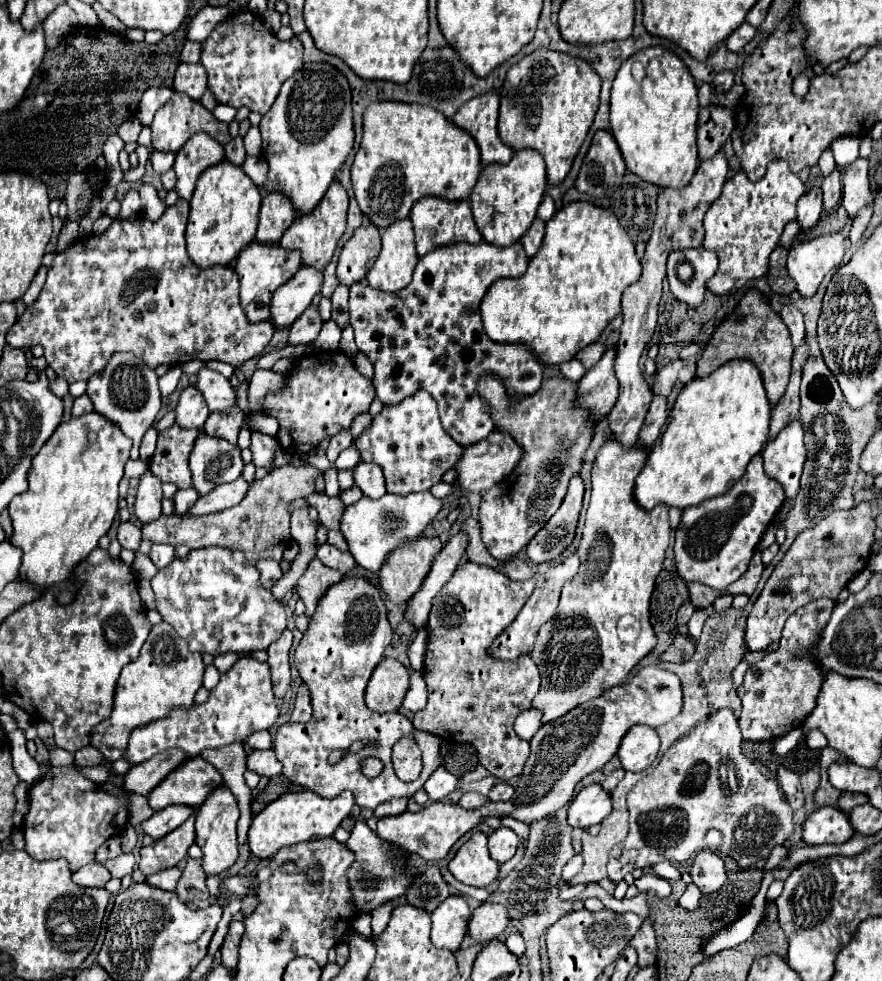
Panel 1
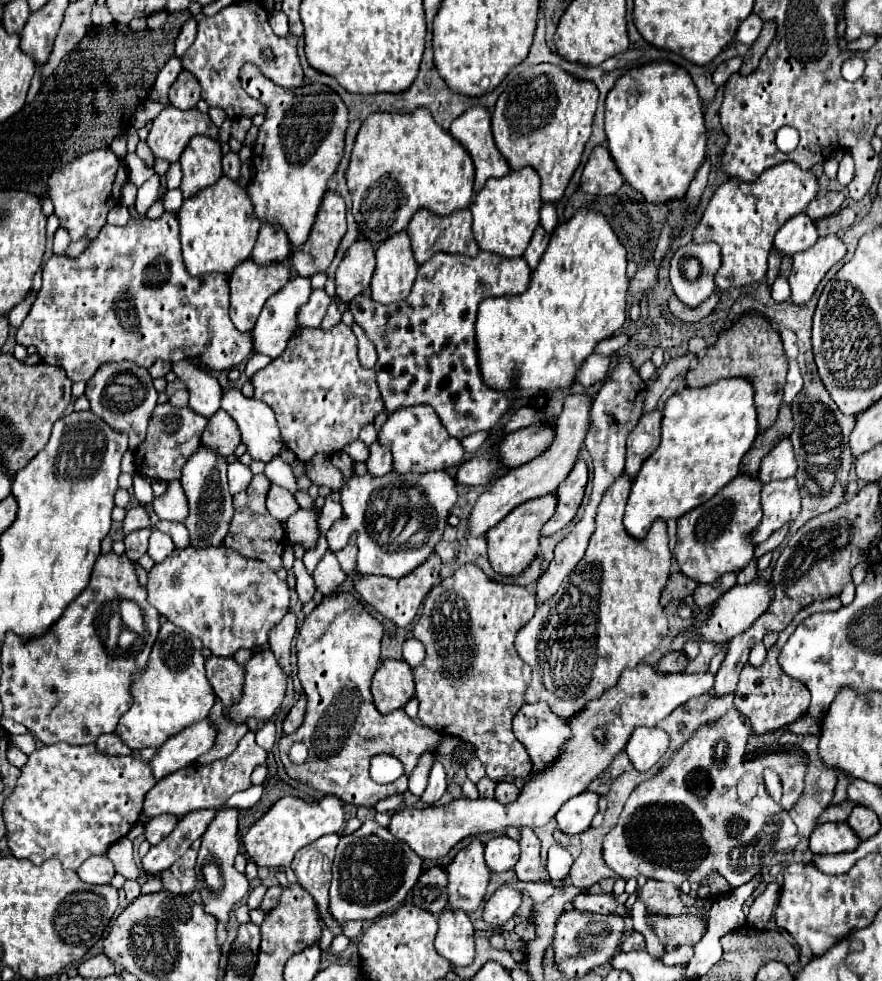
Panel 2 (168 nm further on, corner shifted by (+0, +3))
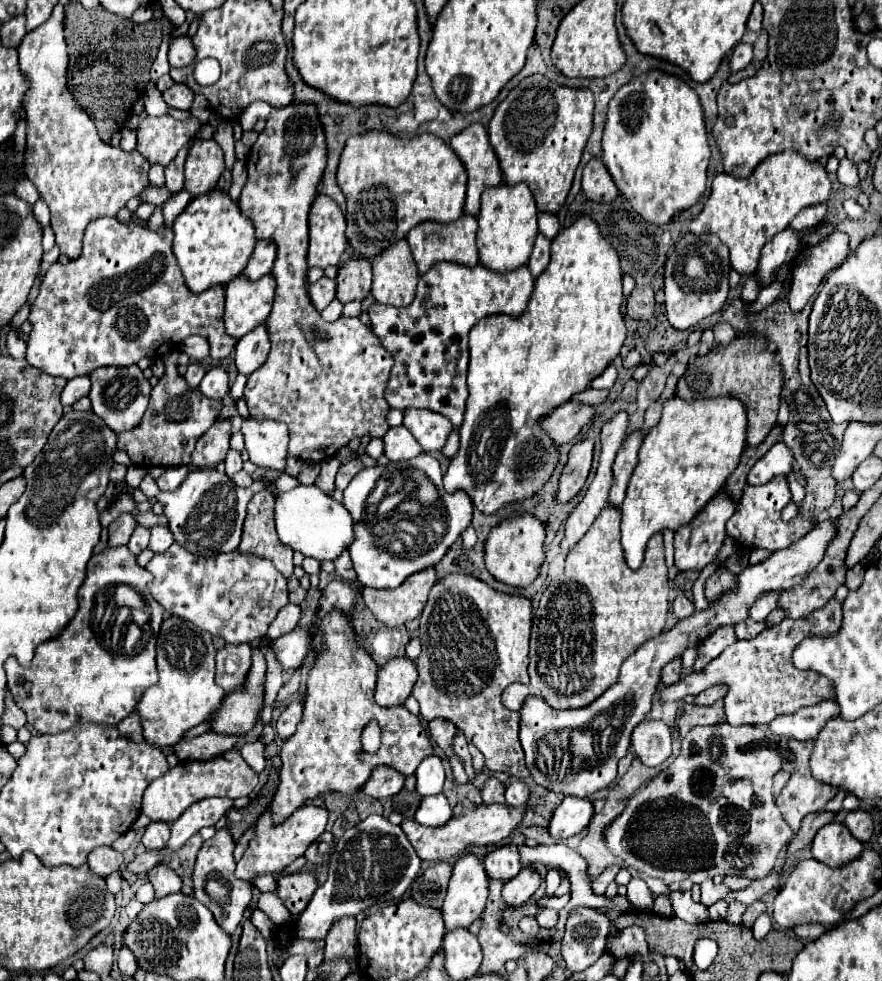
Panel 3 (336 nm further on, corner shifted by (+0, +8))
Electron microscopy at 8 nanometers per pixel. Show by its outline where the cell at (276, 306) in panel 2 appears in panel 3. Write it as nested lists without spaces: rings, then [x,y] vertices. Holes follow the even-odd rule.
[[[260,325],[248,335],[244,335],[236,345],[236,369],[242,375],[250,375],[252,371],[260,369],[268,357],[270,339],[266,327]]]

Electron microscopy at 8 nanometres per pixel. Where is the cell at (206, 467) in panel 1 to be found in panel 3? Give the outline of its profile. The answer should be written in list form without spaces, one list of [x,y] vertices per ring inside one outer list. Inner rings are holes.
[[[192,469],[186,481],[174,489],[163,492],[157,487],[156,480],[147,474],[139,489],[148,498],[157,498],[164,505],[164,515],[168,527],[174,535],[174,543],[186,547],[190,553],[200,557],[212,557],[220,553],[232,553],[240,545],[244,513],[252,499],[252,491],[246,491],[232,483],[232,479],[216,469]]]

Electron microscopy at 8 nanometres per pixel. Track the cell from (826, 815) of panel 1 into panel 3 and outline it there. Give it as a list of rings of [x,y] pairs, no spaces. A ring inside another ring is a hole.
[[[836,821],[824,825],[812,841],[812,855],[828,867],[848,865],[860,857],[862,849],[864,845],[848,831],[848,827]]]

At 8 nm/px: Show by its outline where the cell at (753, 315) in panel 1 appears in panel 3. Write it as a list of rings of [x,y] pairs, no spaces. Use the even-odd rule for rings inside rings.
[[[736,337],[730,345],[712,347],[704,357],[694,357],[688,363],[686,373],[678,379],[676,397],[684,401],[696,399],[712,399],[730,395],[740,399],[748,413],[748,433],[746,445],[756,447],[760,445],[770,429],[776,425],[778,407],[780,407],[780,391],[782,391],[782,371],[780,365],[774,361],[774,353],[764,349],[766,339],[748,339]]]

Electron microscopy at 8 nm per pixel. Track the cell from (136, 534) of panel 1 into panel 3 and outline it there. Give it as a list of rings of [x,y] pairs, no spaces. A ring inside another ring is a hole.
[[[136,527],[130,541],[128,541],[128,549],[138,555],[142,549],[148,547],[148,539],[150,539],[150,531],[146,527]]]

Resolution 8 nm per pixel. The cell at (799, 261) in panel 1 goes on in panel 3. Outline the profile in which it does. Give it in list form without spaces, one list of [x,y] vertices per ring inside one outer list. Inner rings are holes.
[[[834,231],[816,247],[806,247],[798,253],[792,267],[792,285],[788,291],[788,305],[794,313],[802,311],[808,299],[816,293],[822,279],[848,257],[848,235]]]

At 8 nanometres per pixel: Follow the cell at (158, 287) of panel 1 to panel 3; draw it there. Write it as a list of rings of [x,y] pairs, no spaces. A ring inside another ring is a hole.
[[[102,215],[88,223],[80,257],[68,265],[54,263],[40,285],[40,293],[28,317],[32,333],[28,335],[26,361],[48,375],[74,379],[90,375],[94,369],[104,365],[128,367],[136,365],[142,357],[158,359],[190,335],[208,339],[210,357],[214,361],[228,357],[228,353],[236,347],[236,341],[224,331],[224,289],[212,287],[198,295],[190,293],[172,253],[172,237],[172,229],[168,227],[154,233],[134,221],[130,225],[122,225],[110,215]]]

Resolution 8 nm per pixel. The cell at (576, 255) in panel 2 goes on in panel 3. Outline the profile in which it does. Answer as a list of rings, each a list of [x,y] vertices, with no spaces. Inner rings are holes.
[[[582,217],[572,227],[562,229],[552,241],[550,265],[536,279],[526,313],[518,319],[508,315],[490,315],[472,327],[468,367],[470,397],[466,403],[464,423],[460,425],[460,449],[450,459],[444,473],[444,487],[448,493],[466,491],[476,509],[484,515],[494,515],[508,503],[520,503],[544,487],[560,461],[560,453],[548,439],[548,433],[540,427],[540,419],[550,415],[572,395],[586,391],[590,383],[618,357],[626,337],[620,301],[620,259],[600,235],[598,225],[592,219]]]

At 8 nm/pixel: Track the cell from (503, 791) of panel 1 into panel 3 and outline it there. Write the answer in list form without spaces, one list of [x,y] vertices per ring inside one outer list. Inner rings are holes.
[[[512,781],[506,787],[506,803],[510,807],[518,807],[518,805],[526,805],[530,799],[530,789],[524,781]]]

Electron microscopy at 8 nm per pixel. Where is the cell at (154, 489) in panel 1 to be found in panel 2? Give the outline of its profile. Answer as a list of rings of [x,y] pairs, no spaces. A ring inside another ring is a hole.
[[[138,504],[126,512],[126,518],[124,518],[124,532],[126,534],[140,530],[140,528],[148,528],[148,526],[150,526],[150,516],[146,512],[146,506]]]

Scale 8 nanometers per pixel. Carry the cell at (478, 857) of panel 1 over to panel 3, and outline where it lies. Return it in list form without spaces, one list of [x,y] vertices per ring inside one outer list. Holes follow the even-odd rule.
[[[462,855],[452,869],[452,877],[448,883],[448,895],[442,905],[446,931],[454,931],[460,927],[468,929],[476,919],[480,919],[486,907],[486,897],[488,897],[488,875],[482,867],[482,861],[476,855]]]

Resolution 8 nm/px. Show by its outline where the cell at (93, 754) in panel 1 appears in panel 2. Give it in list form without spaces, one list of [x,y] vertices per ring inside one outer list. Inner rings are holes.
[[[104,734],[96,740],[96,750],[100,754],[110,754],[110,756],[128,756],[132,754],[132,750],[122,744],[122,740],[116,734]]]

